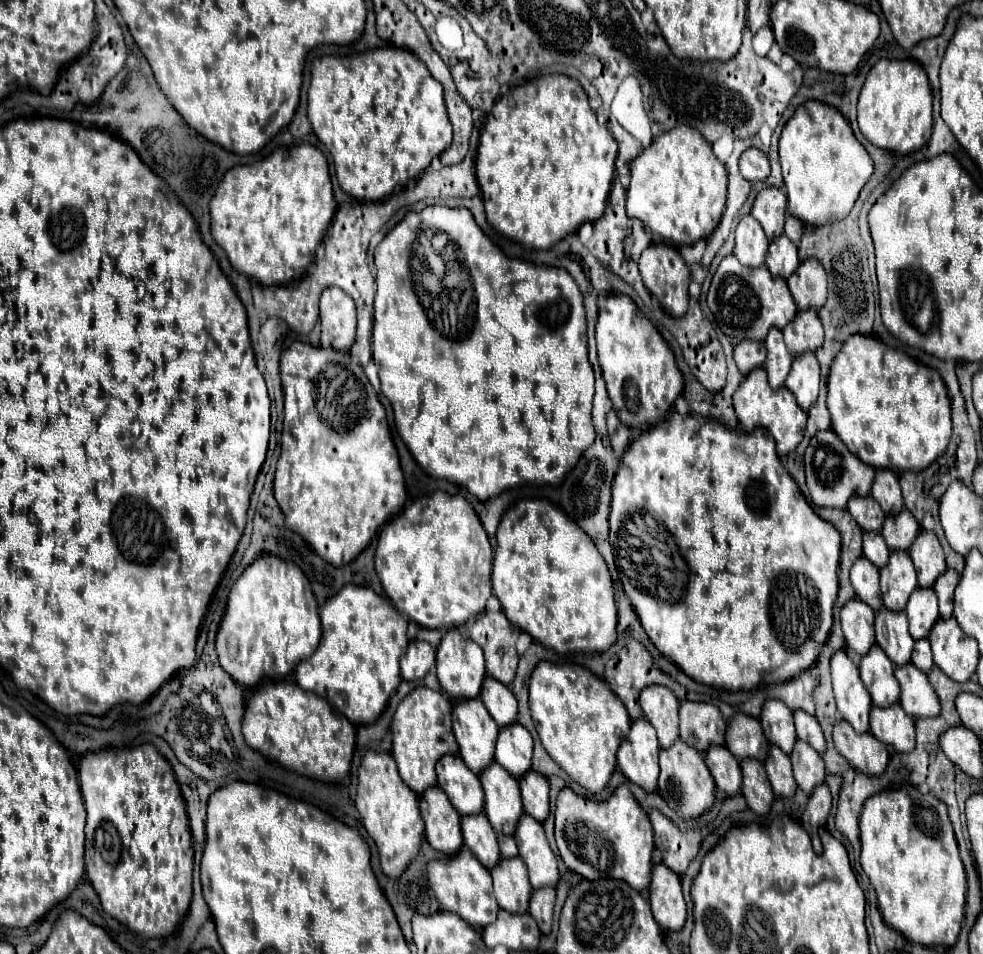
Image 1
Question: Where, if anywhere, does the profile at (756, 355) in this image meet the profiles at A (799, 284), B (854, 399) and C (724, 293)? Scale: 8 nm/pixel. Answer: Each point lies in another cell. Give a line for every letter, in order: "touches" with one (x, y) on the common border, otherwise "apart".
A: apart
B: apart
C: touches (748, 339)

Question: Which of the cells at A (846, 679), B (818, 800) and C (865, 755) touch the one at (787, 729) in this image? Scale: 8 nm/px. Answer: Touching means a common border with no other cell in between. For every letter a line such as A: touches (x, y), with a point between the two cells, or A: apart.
A: apart
B: apart
C: apart

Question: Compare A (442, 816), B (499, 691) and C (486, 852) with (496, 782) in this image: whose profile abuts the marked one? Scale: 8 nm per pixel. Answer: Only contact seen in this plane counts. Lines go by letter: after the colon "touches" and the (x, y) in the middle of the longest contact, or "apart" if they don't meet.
A: apart
B: apart
C: touches (490, 823)

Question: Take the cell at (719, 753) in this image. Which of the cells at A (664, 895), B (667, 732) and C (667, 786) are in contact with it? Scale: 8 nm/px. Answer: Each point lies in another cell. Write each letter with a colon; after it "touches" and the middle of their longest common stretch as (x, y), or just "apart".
A: apart
B: apart
C: touches (710, 773)

